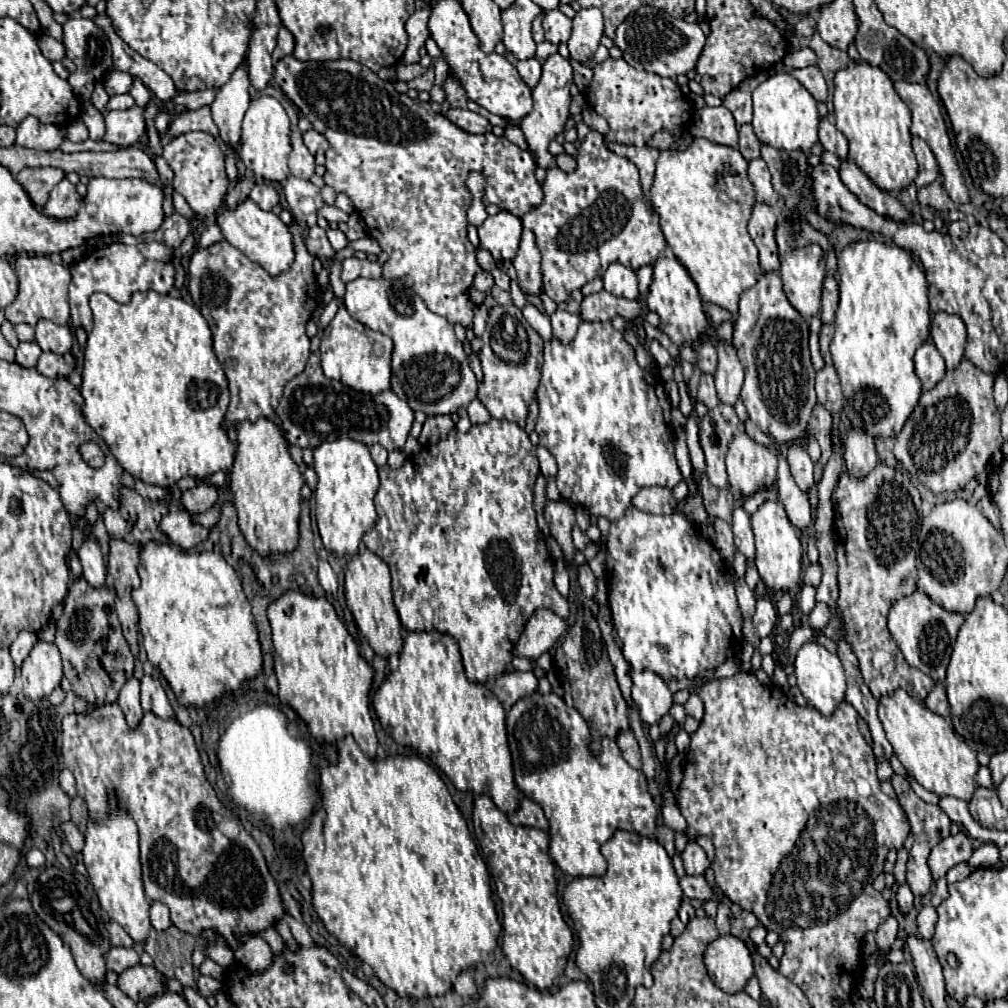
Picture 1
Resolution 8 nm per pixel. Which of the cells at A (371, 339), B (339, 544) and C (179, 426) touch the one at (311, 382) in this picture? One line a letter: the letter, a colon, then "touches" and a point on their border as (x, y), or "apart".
A: touches (363, 391)
B: touches (340, 438)
C: apart

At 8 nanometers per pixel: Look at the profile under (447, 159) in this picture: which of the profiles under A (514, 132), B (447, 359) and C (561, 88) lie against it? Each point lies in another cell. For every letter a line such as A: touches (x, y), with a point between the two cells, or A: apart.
A: touches (515, 143)
B: touches (421, 298)
C: touches (534, 157)

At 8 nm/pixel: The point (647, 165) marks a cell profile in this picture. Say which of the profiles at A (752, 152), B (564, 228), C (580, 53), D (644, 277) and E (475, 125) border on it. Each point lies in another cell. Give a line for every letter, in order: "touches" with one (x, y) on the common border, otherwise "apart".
A: apart
B: touches (635, 166)
C: apart
D: apart
E: apart

